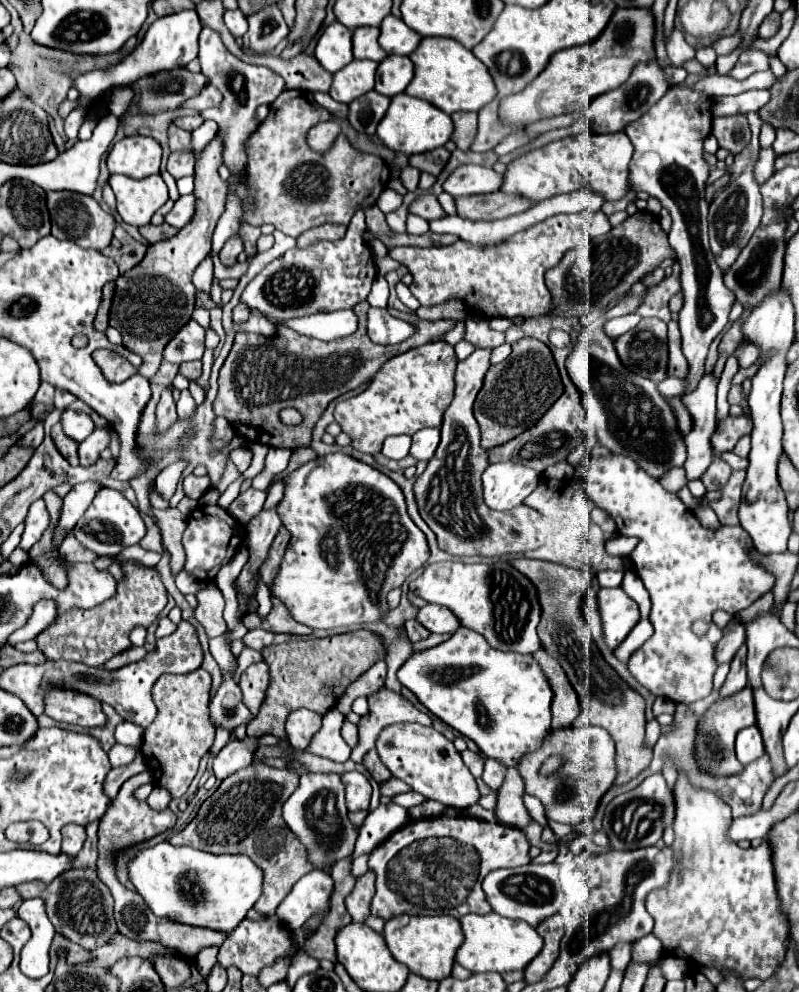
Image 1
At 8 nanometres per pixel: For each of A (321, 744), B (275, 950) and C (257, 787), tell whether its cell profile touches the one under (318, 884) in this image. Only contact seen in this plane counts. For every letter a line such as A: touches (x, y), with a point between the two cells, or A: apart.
A: apart
B: touches (283, 921)
C: touches (292, 887)

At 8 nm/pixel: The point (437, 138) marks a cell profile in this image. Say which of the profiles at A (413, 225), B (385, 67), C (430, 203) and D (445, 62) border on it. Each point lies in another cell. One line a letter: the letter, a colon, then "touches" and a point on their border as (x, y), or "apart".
A: apart
B: touches (397, 94)
C: apart
D: touches (428, 102)

